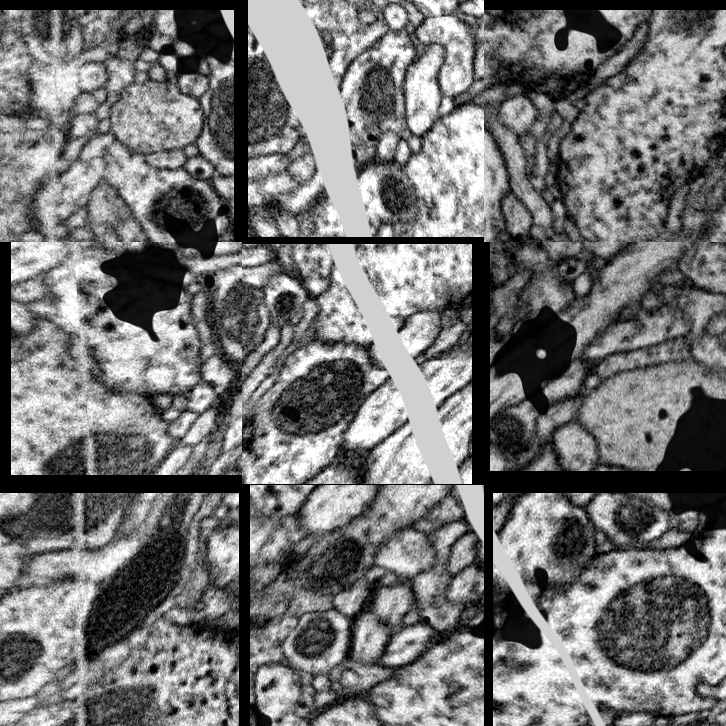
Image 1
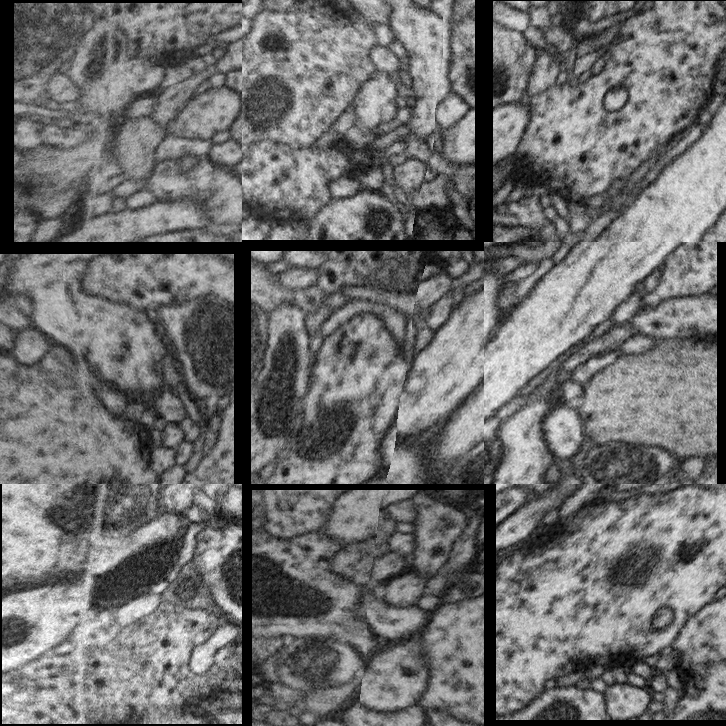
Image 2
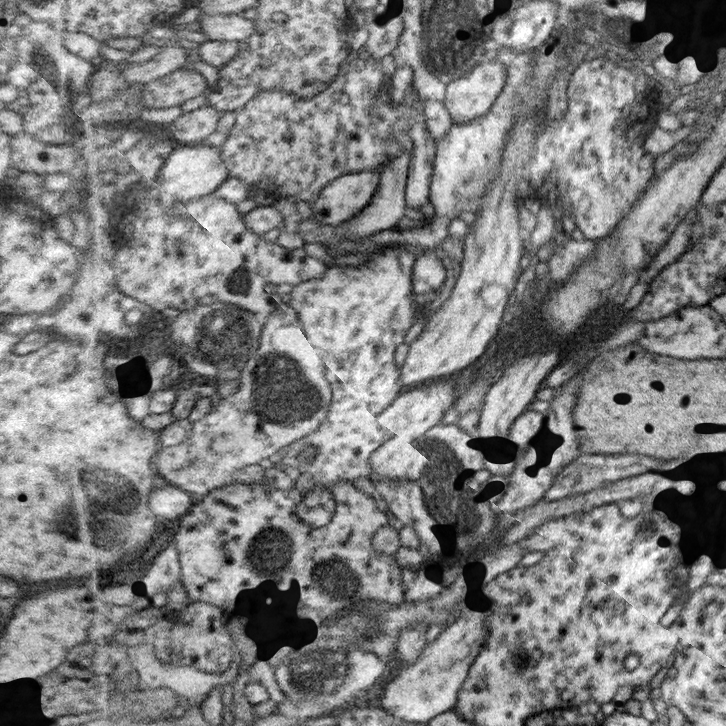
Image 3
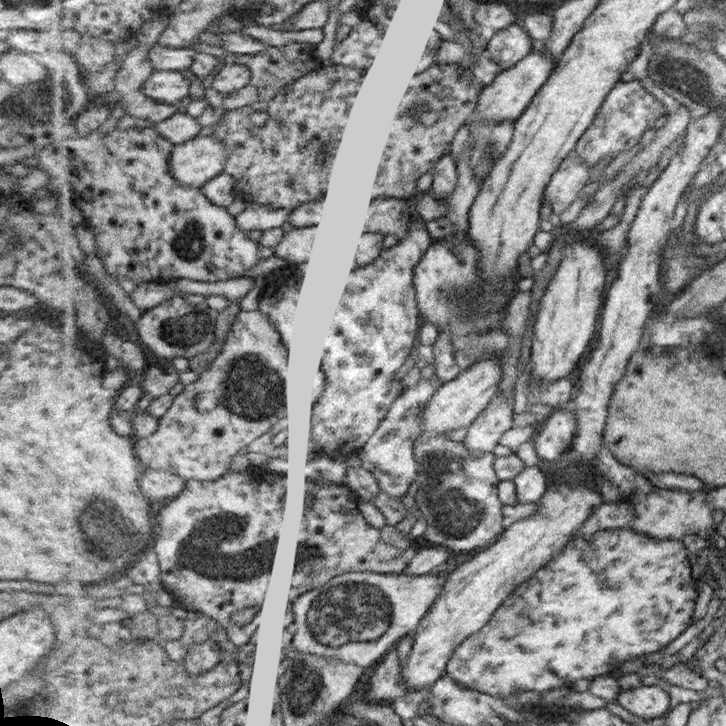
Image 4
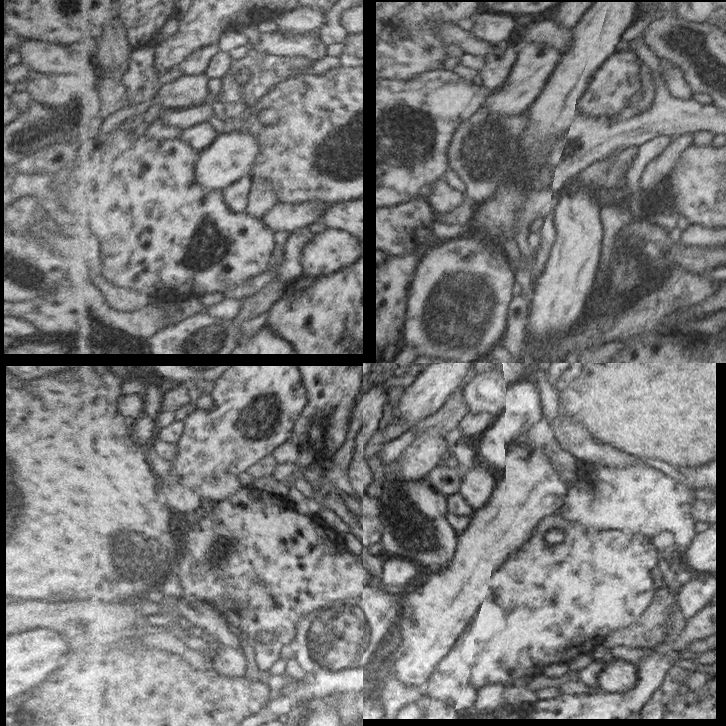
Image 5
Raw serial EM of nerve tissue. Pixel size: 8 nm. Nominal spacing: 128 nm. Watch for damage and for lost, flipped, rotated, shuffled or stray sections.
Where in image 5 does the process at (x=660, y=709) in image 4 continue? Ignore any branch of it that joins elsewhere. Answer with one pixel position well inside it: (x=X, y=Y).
(x=616, y=676)

